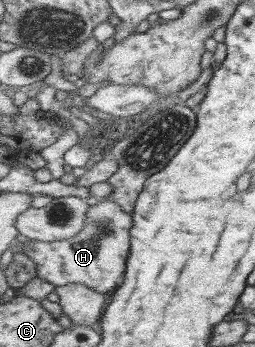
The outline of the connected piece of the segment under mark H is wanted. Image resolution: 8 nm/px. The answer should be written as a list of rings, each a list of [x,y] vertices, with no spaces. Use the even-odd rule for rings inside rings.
[[[105,197],[105,199],[90,205],[86,228],[77,236],[55,242],[31,241],[27,247],[19,249],[18,252],[29,255],[35,261],[38,276],[53,283],[54,286],[84,284],[97,292],[111,294],[126,276],[128,258],[132,249],[131,229],[133,226],[134,217],[132,213],[125,212],[116,202]]]

